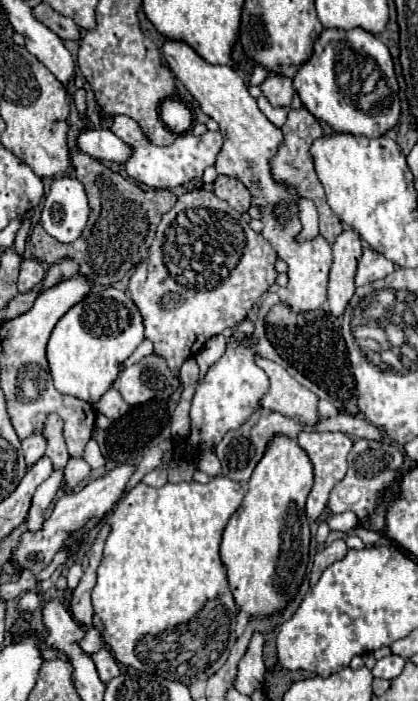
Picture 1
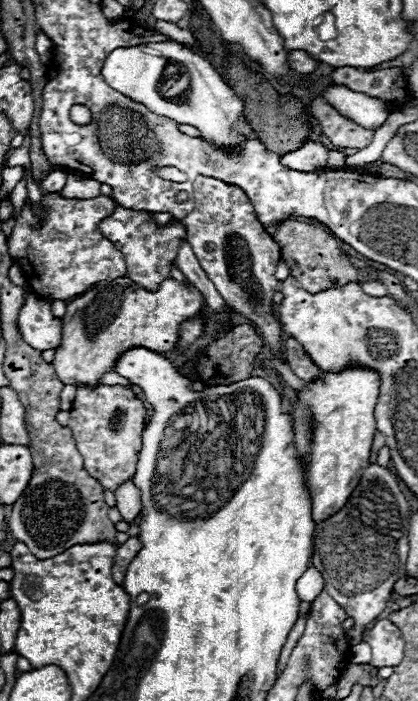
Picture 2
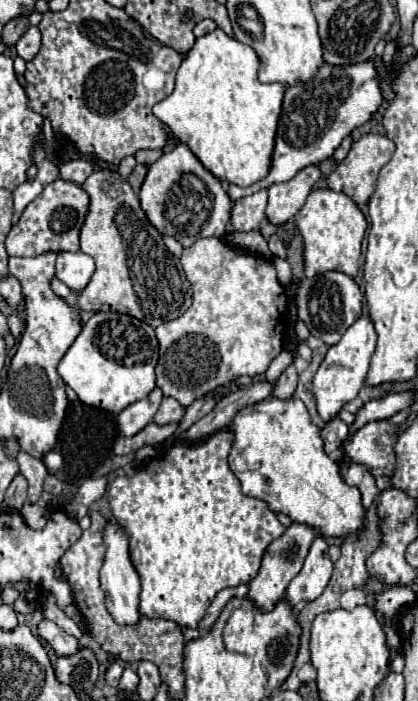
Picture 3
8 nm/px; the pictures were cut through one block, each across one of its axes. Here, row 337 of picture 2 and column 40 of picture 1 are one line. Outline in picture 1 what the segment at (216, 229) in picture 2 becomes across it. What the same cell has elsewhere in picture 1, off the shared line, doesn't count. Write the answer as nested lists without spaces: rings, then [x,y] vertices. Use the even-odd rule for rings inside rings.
[[[26,258],[20,264],[20,278],[18,278],[18,292],[28,292],[44,280],[44,266],[36,258]]]

